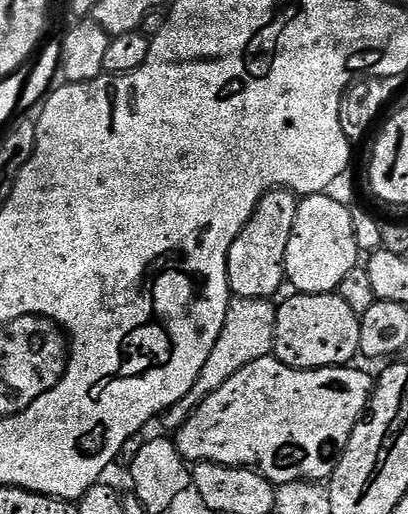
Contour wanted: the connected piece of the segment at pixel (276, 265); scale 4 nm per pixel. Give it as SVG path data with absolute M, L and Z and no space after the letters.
M271 189L257 203L249 223L233 239L227 256L227 282L235 297L271 299L285 285L285 251L289 235L293 235L293 219L297 219L299 201L288 189Z

